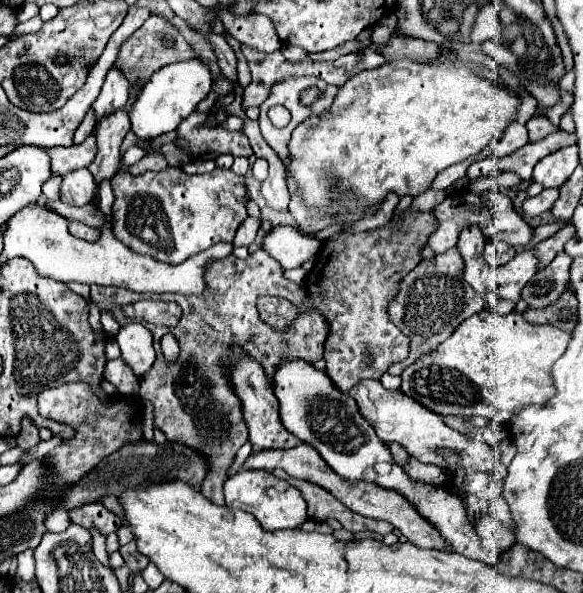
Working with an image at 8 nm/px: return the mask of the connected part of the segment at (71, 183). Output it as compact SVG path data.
M87 168L73 170L63 176L61 202L69 206L87 206L97 198L97 182Z

